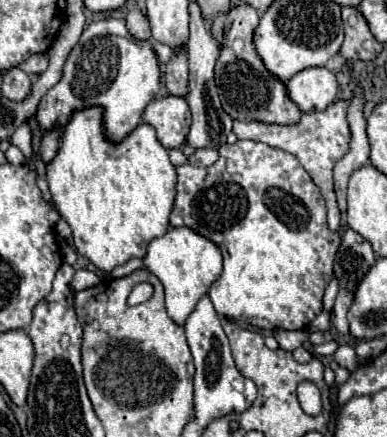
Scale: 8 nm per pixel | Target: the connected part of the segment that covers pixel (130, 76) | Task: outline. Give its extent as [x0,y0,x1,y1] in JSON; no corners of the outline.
[36,18,161,162]

